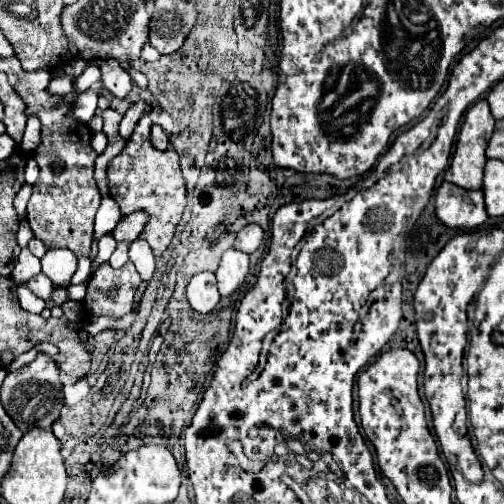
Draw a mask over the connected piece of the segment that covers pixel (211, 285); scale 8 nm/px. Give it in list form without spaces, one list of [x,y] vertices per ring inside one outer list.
[[[211,271],[197,273],[187,285],[187,299],[195,311],[211,313],[221,299],[221,295],[217,291],[215,273],[211,273]]]

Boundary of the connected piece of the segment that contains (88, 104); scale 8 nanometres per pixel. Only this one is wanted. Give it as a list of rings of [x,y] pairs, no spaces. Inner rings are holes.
[[[87,89],[87,91],[79,93],[73,103],[73,117],[89,123],[97,111],[97,99],[99,99],[99,91],[95,91],[95,89]]]

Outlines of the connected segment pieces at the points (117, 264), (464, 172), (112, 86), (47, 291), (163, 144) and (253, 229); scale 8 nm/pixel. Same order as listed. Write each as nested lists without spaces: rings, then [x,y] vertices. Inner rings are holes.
[[[119,243],[117,245],[117,249],[115,249],[115,253],[111,255],[111,259],[109,259],[109,265],[113,267],[113,269],[121,269],[125,263],[127,263],[127,251],[129,251],[129,243]]]
[[[485,99],[477,101],[465,115],[465,121],[459,129],[459,137],[457,137],[457,145],[455,145],[455,153],[451,159],[451,165],[445,171],[445,181],[453,183],[461,189],[481,189],[481,169],[485,167],[485,145],[489,143],[489,137],[495,129],[495,119],[489,113],[489,105]]]
[[[119,61],[103,63],[101,73],[103,73],[103,87],[109,89],[117,99],[125,99],[131,93],[133,79],[125,69],[121,69]]]
[[[39,273],[39,275],[35,275],[31,281],[29,281],[29,285],[31,285],[31,291],[37,295],[37,297],[41,297],[41,299],[49,299],[51,297],[51,293],[53,293],[53,283],[49,281],[49,277],[45,277],[43,273]]]
[[[153,125],[151,127],[151,143],[155,149],[161,149],[165,151],[169,147],[169,141],[167,141],[167,133],[159,127],[159,125]]]
[[[255,223],[251,225],[245,225],[239,233],[237,233],[237,239],[235,239],[235,249],[241,249],[243,253],[253,253],[259,249],[263,241],[263,229]]]

